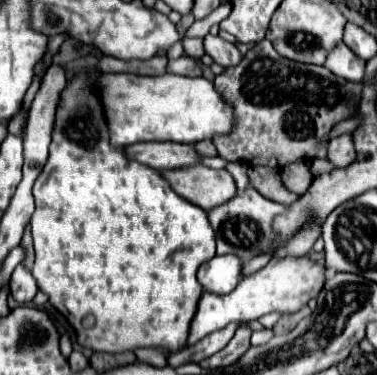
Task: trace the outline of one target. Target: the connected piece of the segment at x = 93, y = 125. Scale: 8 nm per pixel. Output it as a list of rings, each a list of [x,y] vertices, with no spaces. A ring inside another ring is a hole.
[[[81,71],[75,75],[69,85],[61,91],[61,99],[57,105],[57,115],[55,115],[55,125],[53,125],[53,143],[49,149],[49,159],[47,165],[43,167],[37,183],[34,183],[32,190],[35,200],[35,213],[31,219],[31,235],[33,247],[35,247],[35,263],[33,263],[33,277],[38,288],[49,295],[49,301],[53,303],[55,309],[59,309],[67,321],[75,327],[77,331],[77,341],[81,347],[89,347],[93,351],[109,351],[109,353],[123,353],[123,351],[133,351],[137,347],[165,347],[171,353],[177,351],[187,341],[189,335],[189,325],[191,319],[197,311],[197,301],[203,293],[201,283],[197,281],[197,269],[201,263],[209,261],[215,255],[215,235],[213,227],[207,219],[207,213],[189,203],[187,199],[181,199],[171,187],[169,181],[161,175],[161,171],[153,167],[145,167],[143,163],[137,163],[135,159],[129,159],[123,147],[113,147],[109,141],[109,125],[105,117],[105,109],[101,103],[101,89],[97,85],[97,77],[93,77],[89,71]],[[85,315],[95,315],[95,325],[85,327],[81,321]]]

